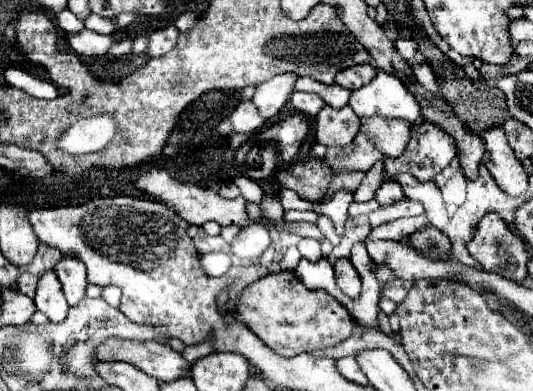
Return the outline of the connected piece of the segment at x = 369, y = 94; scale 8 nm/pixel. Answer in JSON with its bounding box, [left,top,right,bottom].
[349,72,421,122]

